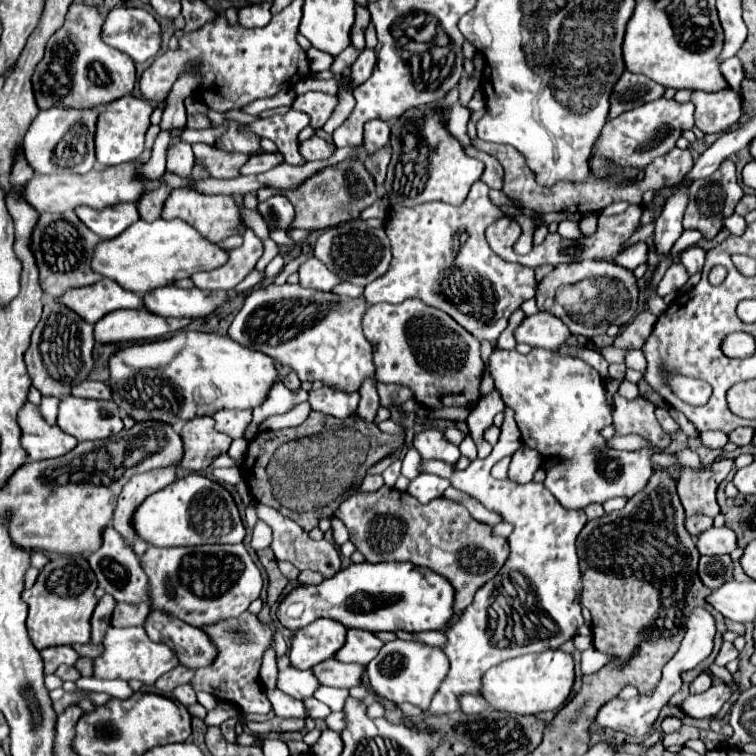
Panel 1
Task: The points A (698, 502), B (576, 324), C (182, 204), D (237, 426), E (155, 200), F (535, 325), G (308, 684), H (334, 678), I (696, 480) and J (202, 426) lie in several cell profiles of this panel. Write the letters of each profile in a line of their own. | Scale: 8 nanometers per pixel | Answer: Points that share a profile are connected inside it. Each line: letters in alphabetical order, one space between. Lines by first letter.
A I
B
C
D
E
F
G
H
J

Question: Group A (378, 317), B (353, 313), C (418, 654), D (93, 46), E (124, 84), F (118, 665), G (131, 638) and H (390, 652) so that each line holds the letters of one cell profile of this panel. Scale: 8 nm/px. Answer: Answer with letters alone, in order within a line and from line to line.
A
B
C H
D E
F G

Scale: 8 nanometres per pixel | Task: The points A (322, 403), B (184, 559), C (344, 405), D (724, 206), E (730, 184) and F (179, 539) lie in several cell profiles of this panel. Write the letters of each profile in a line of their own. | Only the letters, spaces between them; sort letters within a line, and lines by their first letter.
A C
B
D E
F

